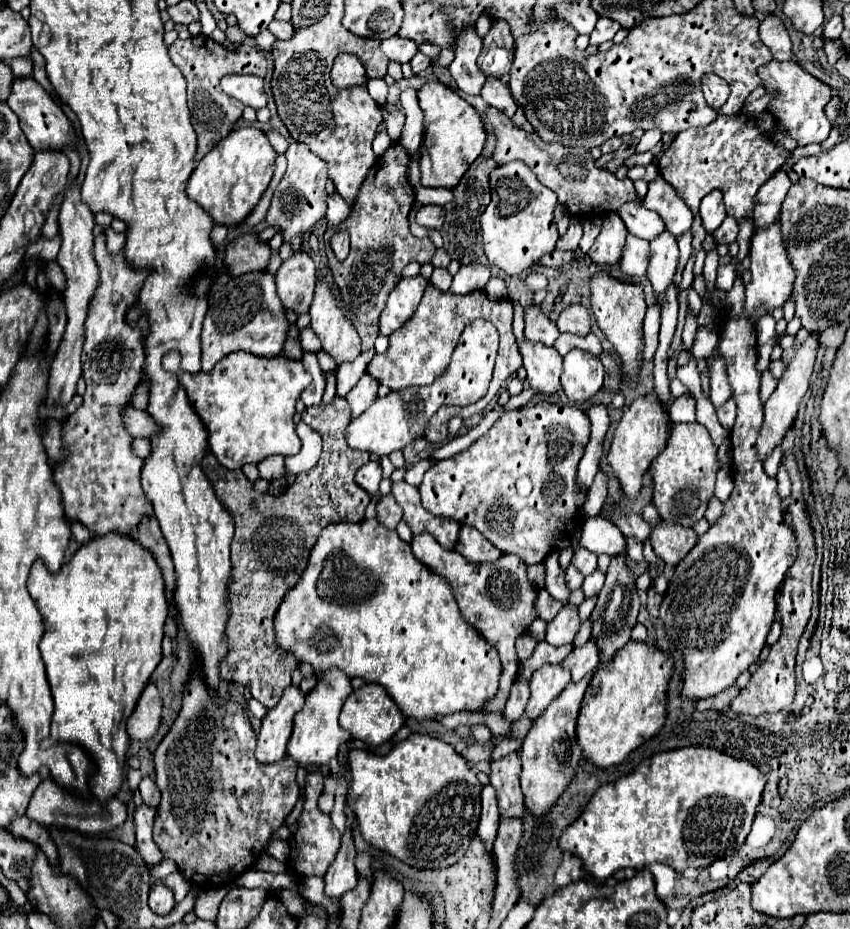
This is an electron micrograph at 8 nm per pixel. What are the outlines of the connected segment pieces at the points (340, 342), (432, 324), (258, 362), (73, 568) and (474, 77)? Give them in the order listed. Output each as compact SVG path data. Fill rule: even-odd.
M326 283L316 285L310 317L312 331L320 337L322 349L336 361L336 365L354 361L361 354L361 338L354 325L338 309L338 303Z
M432 283L426 287L424 297L416 309L416 313L390 335L390 345L386 349L386 353L376 353L374 359L368 365L368 373L382 385L388 385L390 389L402 389L408 385L424 385L424 383L432 383L434 379L438 379L442 375L442 369L448 367L450 357L454 347L458 345L458 337L464 331L464 327L474 321L474 319L486 319L490 323L494 323L494 327L500 333L500 349L498 349L498 357L496 357L496 365L494 365L494 377L490 381L490 389L488 393L482 397L482 401L474 407L458 407L458 405L444 405L436 411L436 415L430 419L424 437L430 443L442 443L448 437L448 421L454 415L464 415L468 409L476 409L476 411L484 411L486 405L494 399L494 395L500 391L502 383L518 371L518 367L522 365L522 355L518 351L516 345L516 337L512 333L512 315L514 315L514 305L510 299L502 299L502 301L490 301L486 297L484 291L472 291L466 295L452 295L452 293L444 293L440 289L436 289Z
M234 351L226 355L222 361L214 365L212 371L198 371L198 373L186 373L178 371L178 379L182 381L190 405L196 409L200 419L204 421L210 437L208 445L210 451L216 455L216 459L230 469L240 469L246 463L258 463L264 457L270 455L296 455L300 451L300 437L296 435L296 425L292 421L294 417L294 405L300 397L300 393L310 385L310 373L304 369L300 361L288 359L288 357L256 357L244 351Z
M110 531L108 535L96 535L84 543L56 573L50 573L46 563L38 559L30 569L28 591L36 599L46 625L40 653L54 697L52 735L44 745L48 747L58 741L68 741L90 753L98 767L96 775L90 779L90 791L104 803L118 791L124 779L124 759L130 741L126 733L126 717L162 659L162 627L168 617L162 569L154 555L134 537Z
M468 25L462 27L454 47L456 57L450 63L450 73L456 85L468 95L478 95L482 85L486 83L486 75L482 75L482 71L478 71L476 65L480 49L482 49L482 39L476 33L476 27Z

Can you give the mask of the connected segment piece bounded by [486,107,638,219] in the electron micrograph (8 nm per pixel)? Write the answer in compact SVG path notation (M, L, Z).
M488 107L486 117L494 129L496 135L496 149L492 153L494 161L498 165L504 165L508 161L524 161L532 173L542 181L542 185L550 187L562 205L568 207L568 211L580 219L580 217L594 217L602 211L616 211L626 201L636 201L634 183L630 179L618 179L610 171L602 171L594 165L594 157L590 151L582 147L562 147L562 143L546 143L538 137L538 133L528 133L520 127L516 127L506 115L502 115L498 109Z

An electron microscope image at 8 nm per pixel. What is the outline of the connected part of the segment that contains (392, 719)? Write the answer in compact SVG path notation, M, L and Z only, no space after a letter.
M366 683L364 687L352 691L352 695L346 699L340 713L340 727L348 731L354 739L360 739L372 747L378 747L390 741L402 725L404 725L402 711L398 711L396 703L390 699L386 689L376 683Z

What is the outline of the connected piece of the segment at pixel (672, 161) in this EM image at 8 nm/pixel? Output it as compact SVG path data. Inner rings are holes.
M718 115L718 119L714 119L708 127L686 129L678 133L678 139L674 139L666 149L658 161L658 167L662 179L666 179L676 189L692 213L698 211L704 195L708 195L712 189L720 189L724 193L726 213L734 219L742 219L752 215L758 187L770 179L770 175L774 175L788 157L790 151L776 145L772 139L766 139L752 117Z

